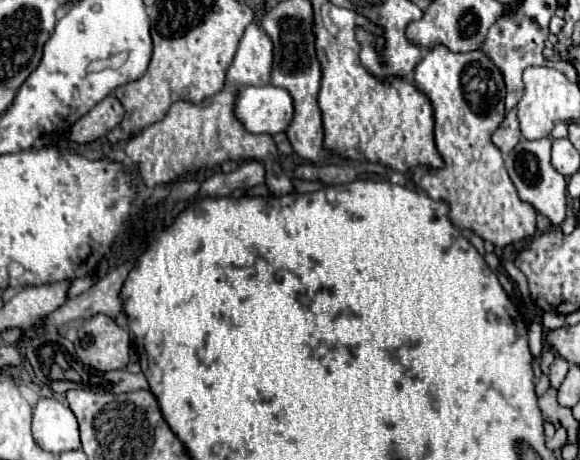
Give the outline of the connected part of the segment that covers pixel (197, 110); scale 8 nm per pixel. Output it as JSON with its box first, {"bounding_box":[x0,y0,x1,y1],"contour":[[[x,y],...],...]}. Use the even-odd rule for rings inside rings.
{"bounding_box":[124,87,278,187],"contour":[[[230,87],[200,103],[180,99],[170,107],[168,115],[162,121],[152,123],[150,127],[130,137],[124,151],[136,165],[146,187],[168,183],[172,179],[184,177],[190,169],[212,167],[228,159],[276,159],[278,151],[272,135],[252,135],[244,131],[244,125],[232,111],[232,103],[236,103],[236,91],[232,91]]]}

